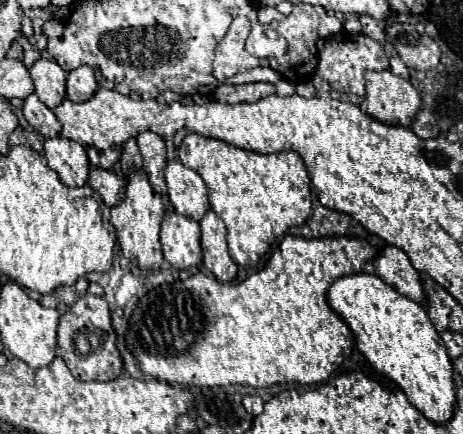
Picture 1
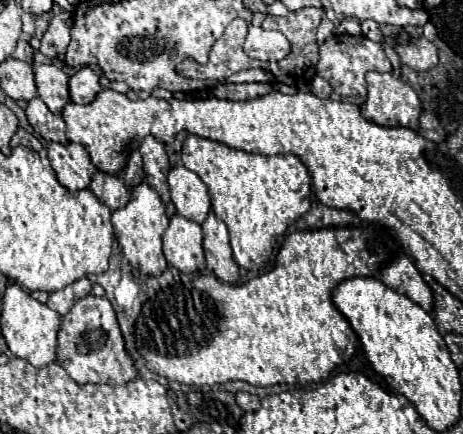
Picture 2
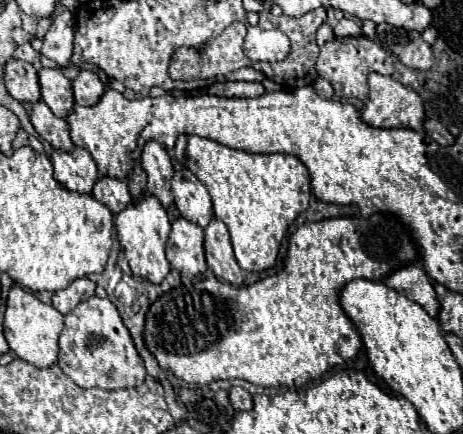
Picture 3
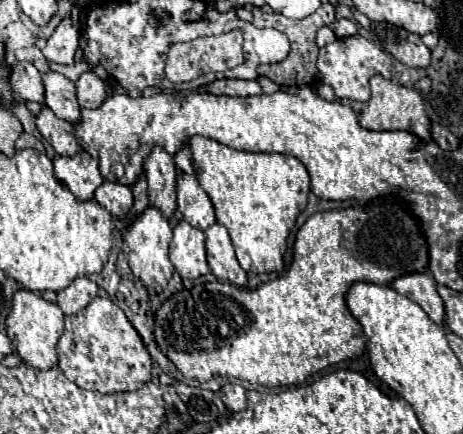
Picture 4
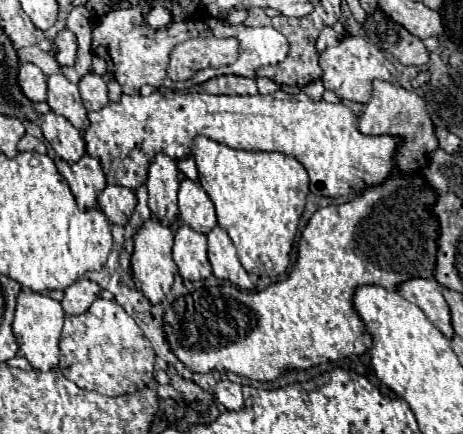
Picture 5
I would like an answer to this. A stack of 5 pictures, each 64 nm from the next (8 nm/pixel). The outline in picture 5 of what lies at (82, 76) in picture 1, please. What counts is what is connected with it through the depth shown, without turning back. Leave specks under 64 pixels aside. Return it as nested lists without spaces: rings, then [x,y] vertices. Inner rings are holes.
[[[96,74],[82,76],[78,82],[78,88],[80,88],[82,104],[86,110],[100,110],[108,104],[106,82],[100,76],[96,76]]]

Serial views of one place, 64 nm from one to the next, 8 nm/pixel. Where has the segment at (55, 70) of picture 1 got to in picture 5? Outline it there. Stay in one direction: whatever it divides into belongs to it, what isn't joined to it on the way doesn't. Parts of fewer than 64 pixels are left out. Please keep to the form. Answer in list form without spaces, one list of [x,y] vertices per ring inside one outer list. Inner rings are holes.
[[[62,74],[48,76],[48,100],[46,102],[54,114],[60,114],[66,120],[70,120],[74,128],[78,130],[88,128],[86,108],[82,106],[78,86],[66,80]]]

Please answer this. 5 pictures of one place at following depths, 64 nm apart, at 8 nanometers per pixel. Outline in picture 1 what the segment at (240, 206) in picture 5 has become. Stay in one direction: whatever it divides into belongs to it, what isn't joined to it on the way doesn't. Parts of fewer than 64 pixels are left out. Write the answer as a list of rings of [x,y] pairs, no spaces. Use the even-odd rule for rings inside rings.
[[[188,134],[178,146],[178,158],[196,170],[208,188],[210,208],[226,224],[226,240],[238,266],[256,266],[272,244],[292,226],[302,226],[313,214],[310,178],[300,154],[258,154],[216,138]]]

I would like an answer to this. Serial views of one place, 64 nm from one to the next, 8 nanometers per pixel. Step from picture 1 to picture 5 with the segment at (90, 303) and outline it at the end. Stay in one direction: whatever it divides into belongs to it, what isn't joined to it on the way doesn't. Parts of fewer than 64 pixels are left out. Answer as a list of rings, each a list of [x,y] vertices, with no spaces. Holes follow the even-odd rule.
[[[96,298],[84,314],[66,316],[60,338],[60,370],[68,380],[72,380],[78,388],[84,390],[94,390],[104,396],[134,394],[152,380],[154,352],[152,346],[146,342],[146,336],[142,334],[138,324],[124,312],[122,306],[118,306],[114,300]]]

